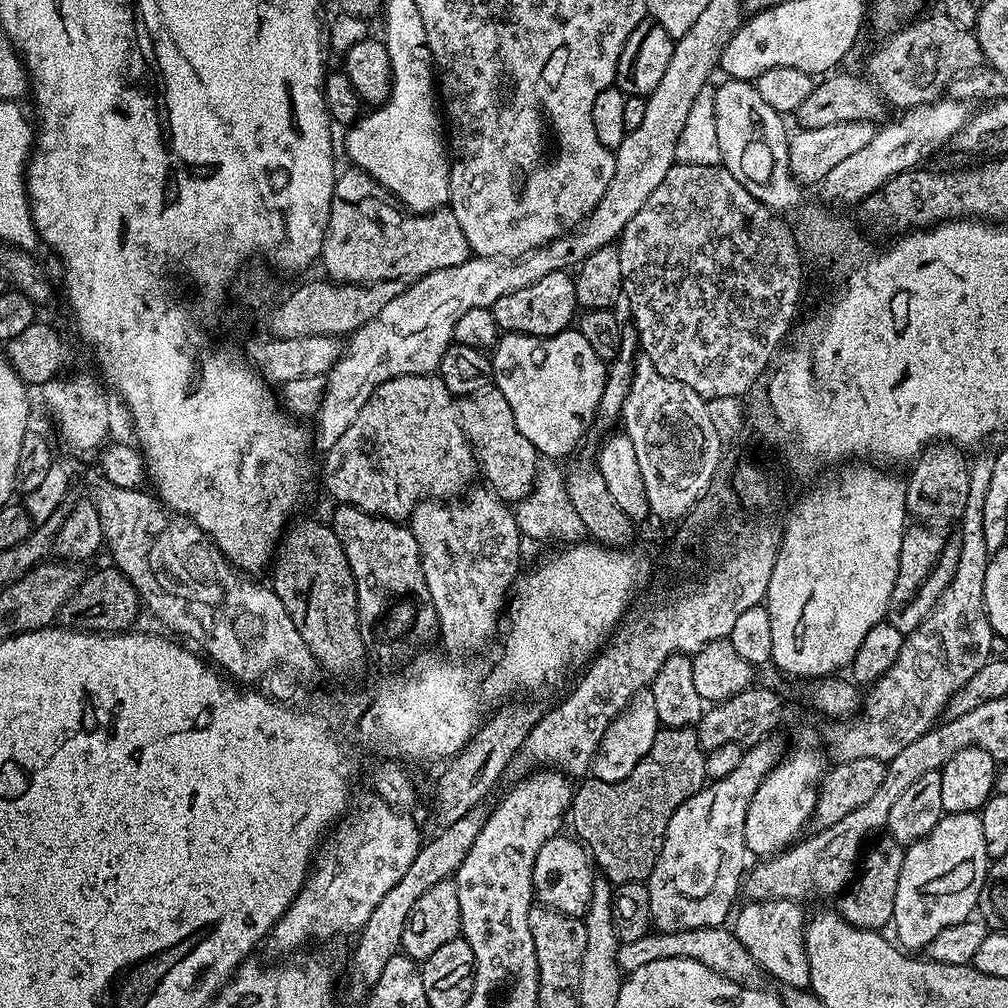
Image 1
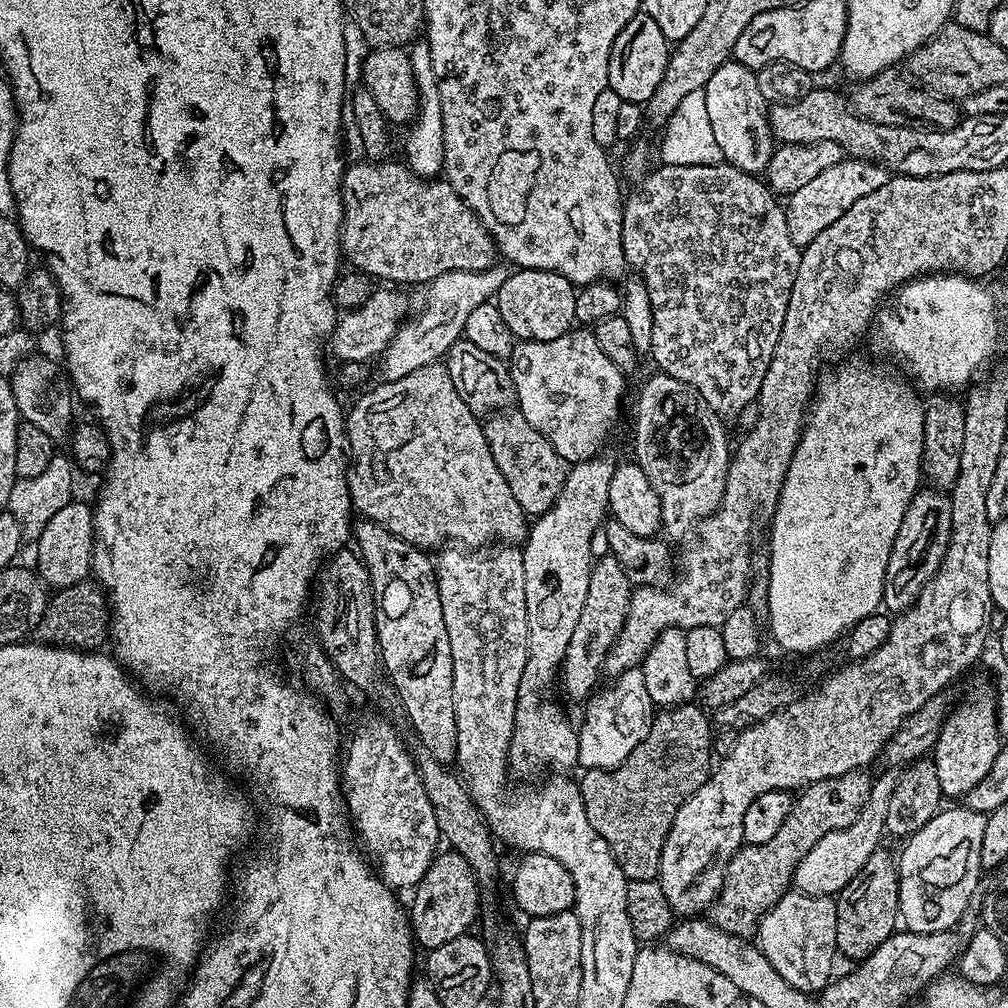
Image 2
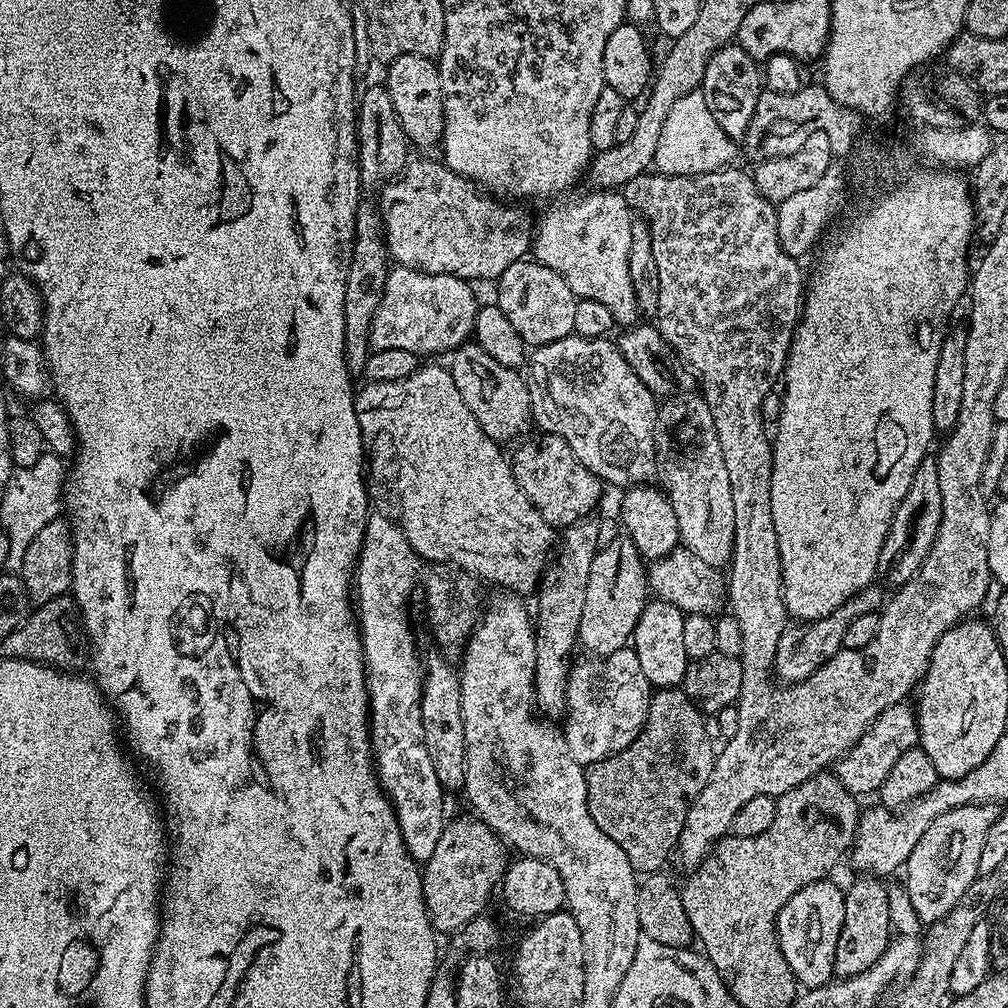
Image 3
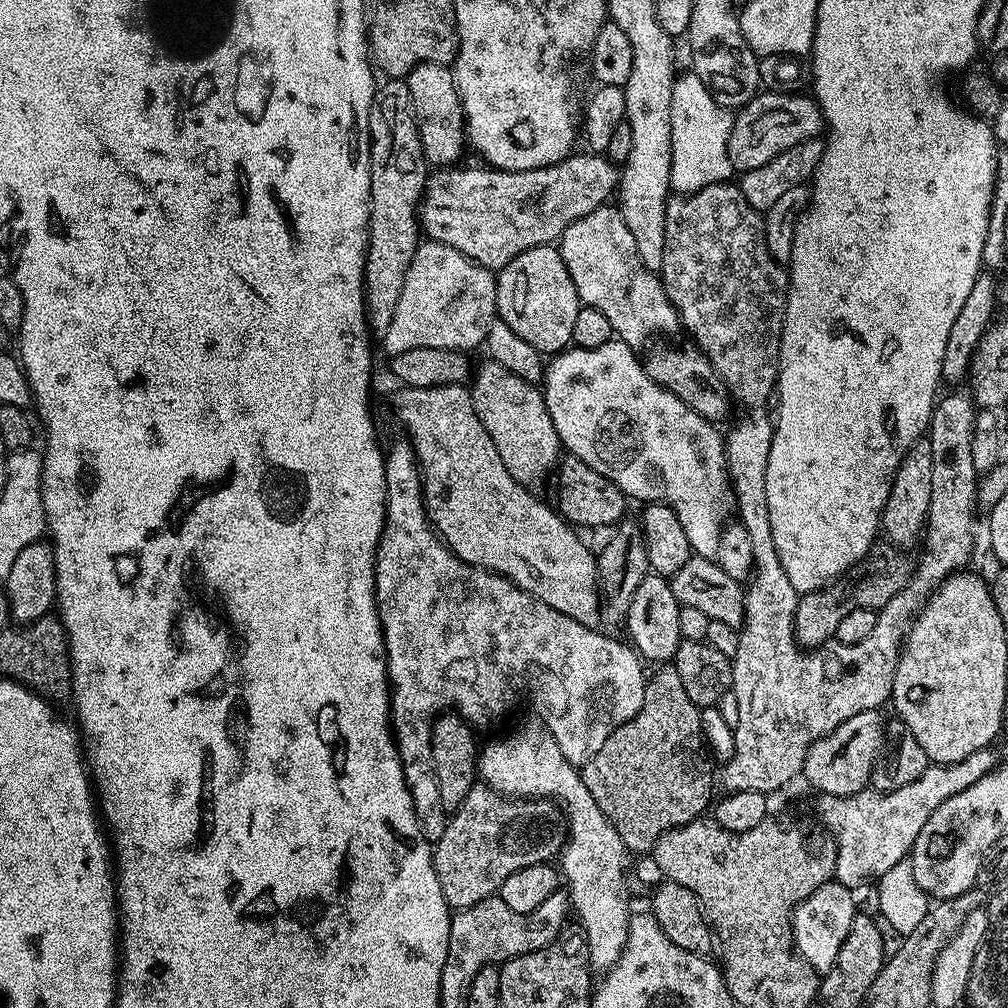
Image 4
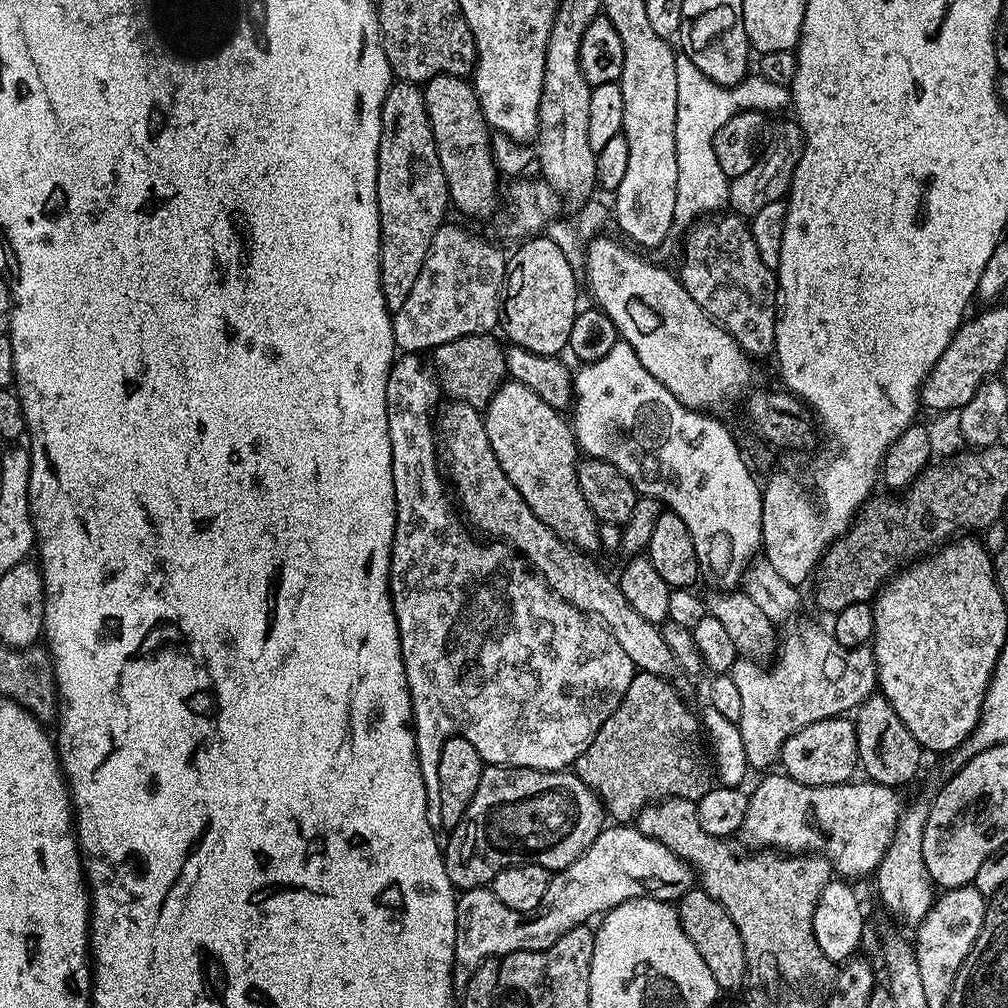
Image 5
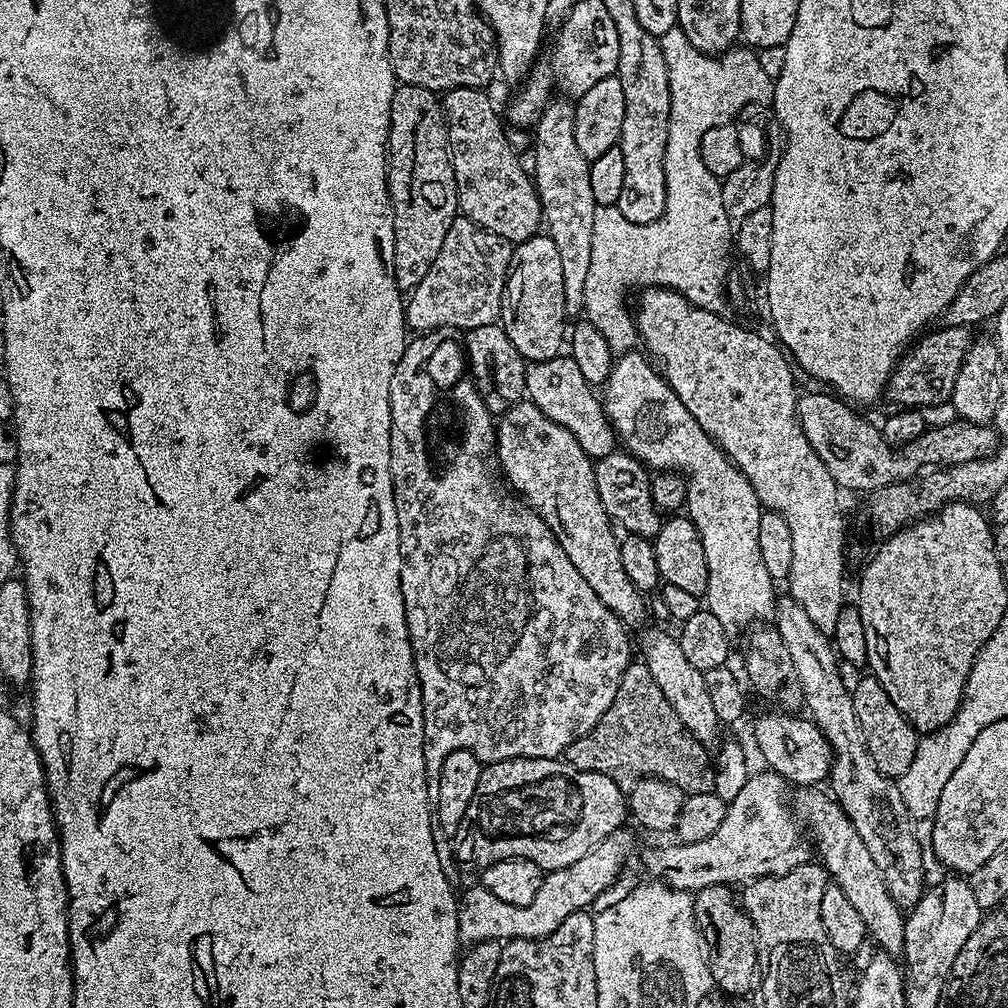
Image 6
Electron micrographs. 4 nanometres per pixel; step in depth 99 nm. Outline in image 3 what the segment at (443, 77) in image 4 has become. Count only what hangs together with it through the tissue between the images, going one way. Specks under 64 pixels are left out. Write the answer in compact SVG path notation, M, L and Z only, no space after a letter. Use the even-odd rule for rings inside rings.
M402 54L387 61L386 68L386 87L390 94L390 102L394 102L398 122L402 122L402 130L409 145L413 149L432 148L435 144L437 147L444 134L444 99L437 61L422 54Z

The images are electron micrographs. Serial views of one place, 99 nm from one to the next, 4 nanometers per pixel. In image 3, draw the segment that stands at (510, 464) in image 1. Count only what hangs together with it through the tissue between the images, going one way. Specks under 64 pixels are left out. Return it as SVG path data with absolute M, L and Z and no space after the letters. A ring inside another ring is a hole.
M551 434L539 438L541 440L537 444L515 445L516 453L510 456L512 473L526 498L534 502L538 514L542 514L553 529L571 528L581 520L589 519L592 511L599 506L602 481L590 469L582 466L582 462L578 462L578 454L570 450L570 442L566 442L566 438Z

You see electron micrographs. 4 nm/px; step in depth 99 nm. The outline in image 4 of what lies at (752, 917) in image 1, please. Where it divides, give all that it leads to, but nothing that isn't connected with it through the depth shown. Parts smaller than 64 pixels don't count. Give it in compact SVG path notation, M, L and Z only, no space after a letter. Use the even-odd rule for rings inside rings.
M829 882L818 886L810 898L797 904L792 912L792 943L800 957L818 974L823 974L834 966L834 958L838 958L838 950L842 950L842 942L846 942L846 934L850 931L850 922L858 914L853 889L839 882Z

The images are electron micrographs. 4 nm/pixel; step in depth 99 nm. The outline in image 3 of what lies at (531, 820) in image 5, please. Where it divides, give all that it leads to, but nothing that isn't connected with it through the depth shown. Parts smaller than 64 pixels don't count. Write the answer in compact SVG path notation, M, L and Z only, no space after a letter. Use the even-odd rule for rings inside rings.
M479 818L472 820L449 819L442 830L442 838L438 838L438 846L434 846L434 854L423 865L424 894L428 901L428 910L432 917L432 927L437 933L455 934L465 928L475 916L481 915L498 885L503 881L504 872L510 863L509 849L500 835L489 824Z

